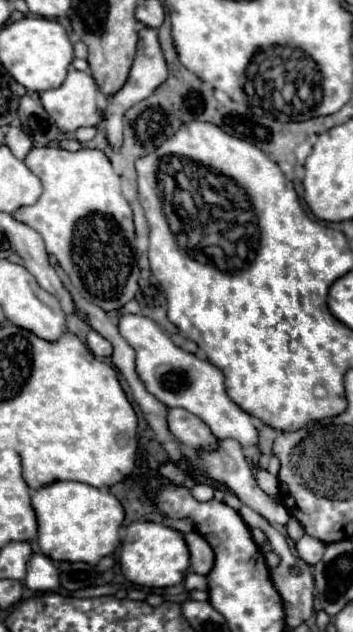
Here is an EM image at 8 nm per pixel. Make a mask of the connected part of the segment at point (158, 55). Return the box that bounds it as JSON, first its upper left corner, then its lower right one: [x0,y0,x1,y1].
[99,26,167,146]

